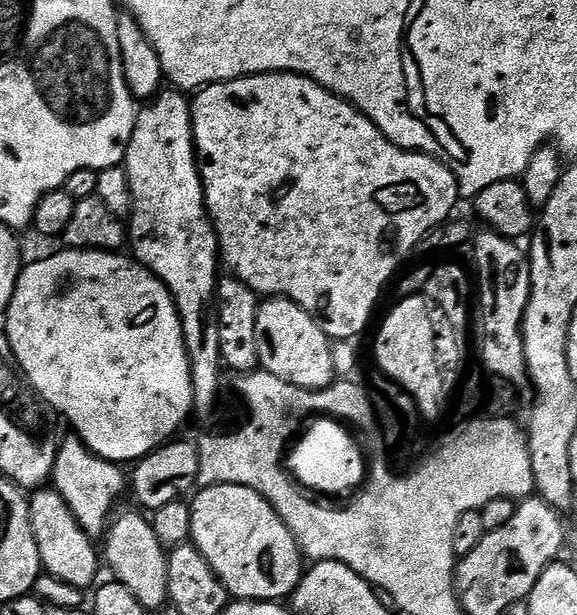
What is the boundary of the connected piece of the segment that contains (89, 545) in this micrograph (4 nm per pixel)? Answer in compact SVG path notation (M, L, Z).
M40 488L30 494L29 500L31 526L33 535L37 539L40 566L49 575L62 579L64 583L73 583L73 587L84 591L90 590L96 584L95 576L99 573L99 565L101 569L101 553L100 550L99 553L95 550L96 542L79 526L73 511L54 488Z

